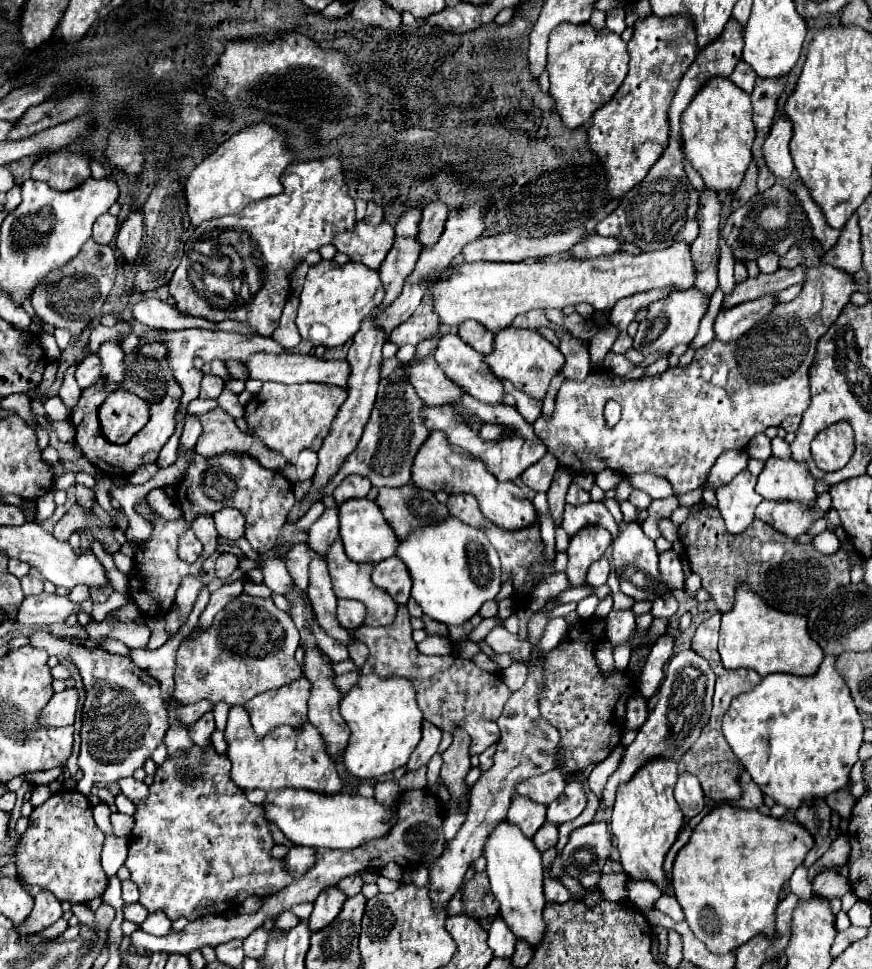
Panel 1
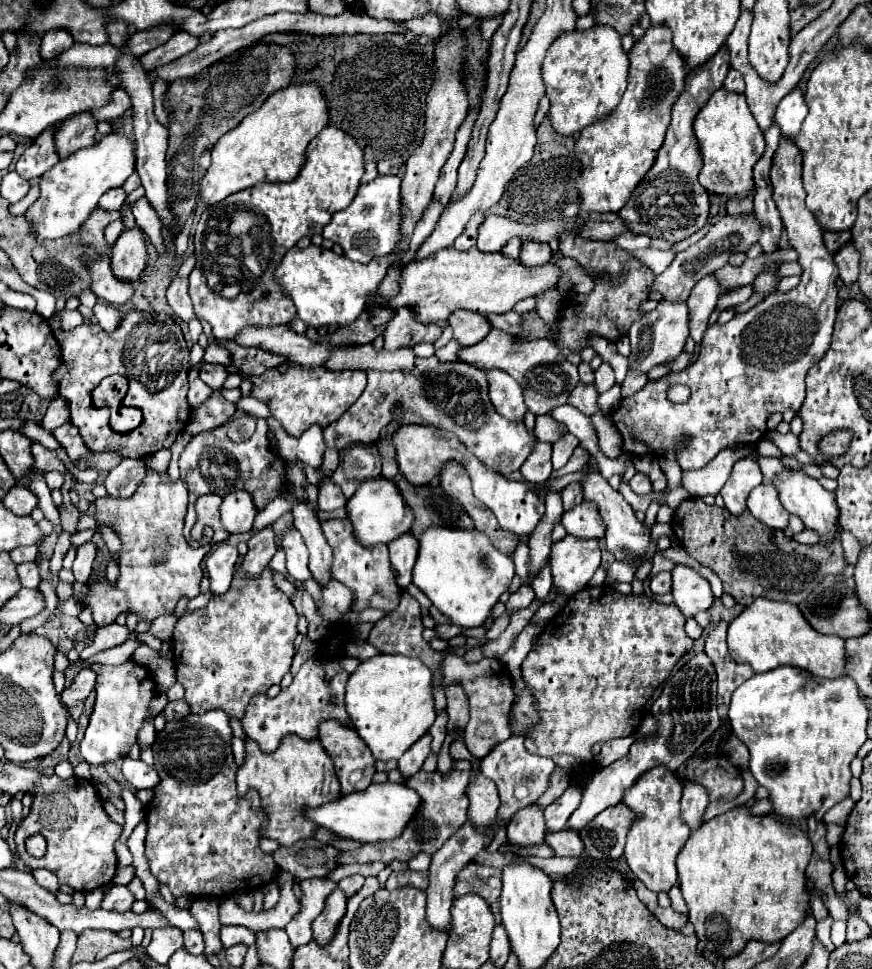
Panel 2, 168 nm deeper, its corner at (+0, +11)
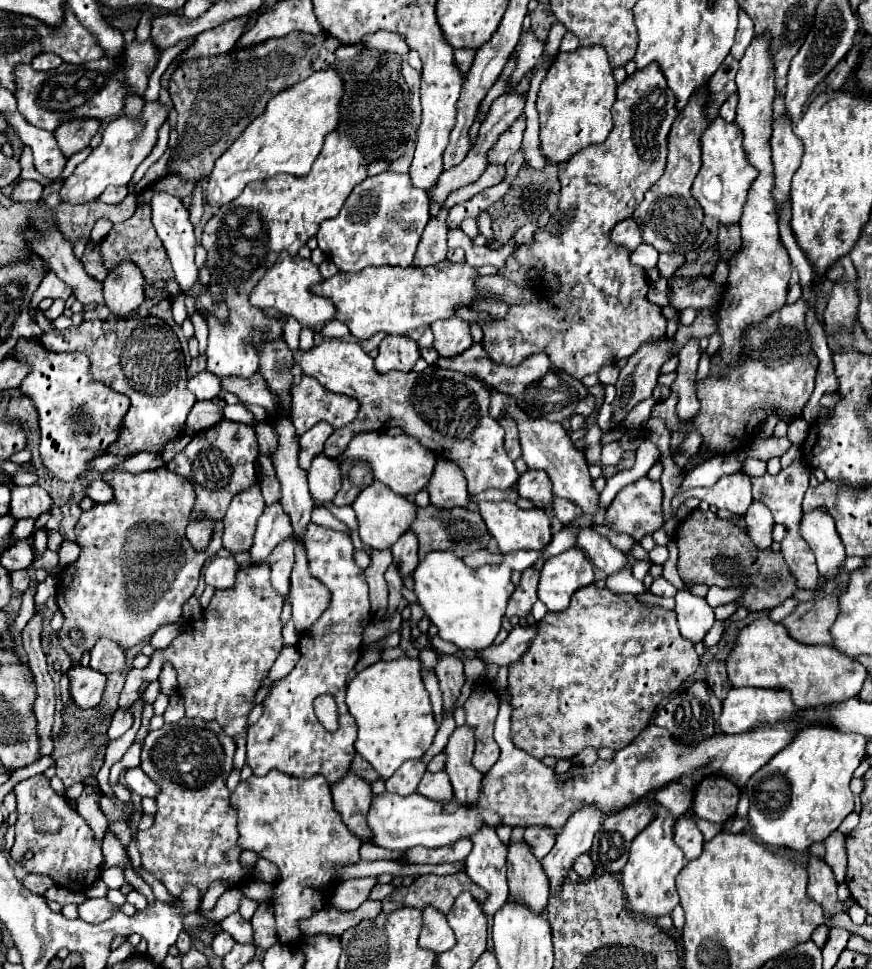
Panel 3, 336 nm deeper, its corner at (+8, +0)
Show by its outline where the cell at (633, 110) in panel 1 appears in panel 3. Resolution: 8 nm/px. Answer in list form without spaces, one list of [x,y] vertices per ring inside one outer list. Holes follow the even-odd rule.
[[[658,65],[636,71],[618,87],[612,117],[614,129],[610,131],[608,139],[600,145],[590,145],[588,149],[576,153],[566,163],[564,173],[560,173],[562,189],[558,211],[548,219],[544,229],[534,233],[532,243],[518,245],[506,259],[506,265],[498,269],[498,275],[520,287],[528,287],[524,279],[530,269],[542,269],[542,273],[554,273],[560,279],[560,289],[554,293],[554,297],[538,299],[538,303],[512,305],[504,319],[492,317],[492,321],[480,321],[480,327],[484,329],[482,347],[496,363],[520,365],[526,357],[544,351],[556,369],[582,379],[590,373],[598,373],[606,365],[614,365],[622,357],[630,357],[640,345],[666,337],[666,317],[662,315],[662,309],[646,299],[646,271],[630,263],[630,249],[610,241],[610,231],[614,225],[632,217],[644,199],[644,193],[662,177],[666,167],[668,133],[674,119],[678,117],[678,111],[676,97],[672,97],[672,91],[668,89],[664,75],[658,71]]]

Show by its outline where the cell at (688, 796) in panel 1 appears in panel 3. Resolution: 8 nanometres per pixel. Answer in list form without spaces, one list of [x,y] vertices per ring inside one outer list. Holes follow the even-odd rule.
[[[682,815],[680,819],[676,819],[676,827],[674,827],[674,843],[684,851],[684,857],[688,861],[696,859],[702,855],[702,847],[704,847],[704,837],[700,833],[700,829],[696,827],[694,819]]]

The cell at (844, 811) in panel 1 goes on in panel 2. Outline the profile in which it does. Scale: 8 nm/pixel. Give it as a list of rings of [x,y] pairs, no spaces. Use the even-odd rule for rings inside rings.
[[[846,796],[846,798],[844,798],[844,802],[836,804],[834,808],[830,808],[830,810],[824,814],[824,822],[826,822],[826,824],[834,822],[834,824],[844,826],[844,822],[846,822],[846,818],[848,818],[848,814],[850,814],[852,806],[854,806],[854,800],[852,800],[850,796]]]

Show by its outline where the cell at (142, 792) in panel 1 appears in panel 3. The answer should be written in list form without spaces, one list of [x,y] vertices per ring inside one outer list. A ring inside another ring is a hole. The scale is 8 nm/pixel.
[[[134,767],[134,769],[128,769],[126,775],[124,775],[124,781],[128,785],[130,791],[134,791],[136,795],[140,797],[156,797],[160,793],[160,787],[156,787],[154,781],[150,781],[140,767]]]

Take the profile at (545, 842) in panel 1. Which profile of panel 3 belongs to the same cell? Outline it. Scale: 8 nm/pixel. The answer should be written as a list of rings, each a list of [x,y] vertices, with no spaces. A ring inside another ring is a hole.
[[[590,855],[578,857],[578,861],[576,861],[576,865],[574,865],[574,871],[576,871],[584,881],[586,881],[586,879],[590,879],[590,877],[594,875],[594,863],[592,863]]]

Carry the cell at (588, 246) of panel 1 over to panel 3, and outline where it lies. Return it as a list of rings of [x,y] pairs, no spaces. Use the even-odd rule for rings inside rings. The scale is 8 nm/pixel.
[[[642,243],[640,249],[634,249],[634,253],[632,253],[632,263],[636,263],[636,265],[644,267],[646,271],[650,271],[650,269],[656,269],[656,265],[658,265],[658,255],[660,255],[660,253],[658,253],[652,245]]]

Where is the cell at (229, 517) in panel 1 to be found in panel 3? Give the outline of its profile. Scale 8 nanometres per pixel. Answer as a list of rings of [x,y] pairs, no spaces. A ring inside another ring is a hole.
[[[258,483],[238,493],[232,499],[224,517],[222,543],[226,551],[230,553],[250,551],[256,531],[256,519],[260,517],[262,511],[264,511],[264,499]]]

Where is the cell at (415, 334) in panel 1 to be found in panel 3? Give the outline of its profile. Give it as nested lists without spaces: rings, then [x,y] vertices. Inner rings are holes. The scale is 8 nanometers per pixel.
[[[386,335],[386,339],[378,347],[376,357],[376,371],[388,373],[388,371],[412,371],[414,363],[420,359],[418,343],[410,337],[400,335]]]

